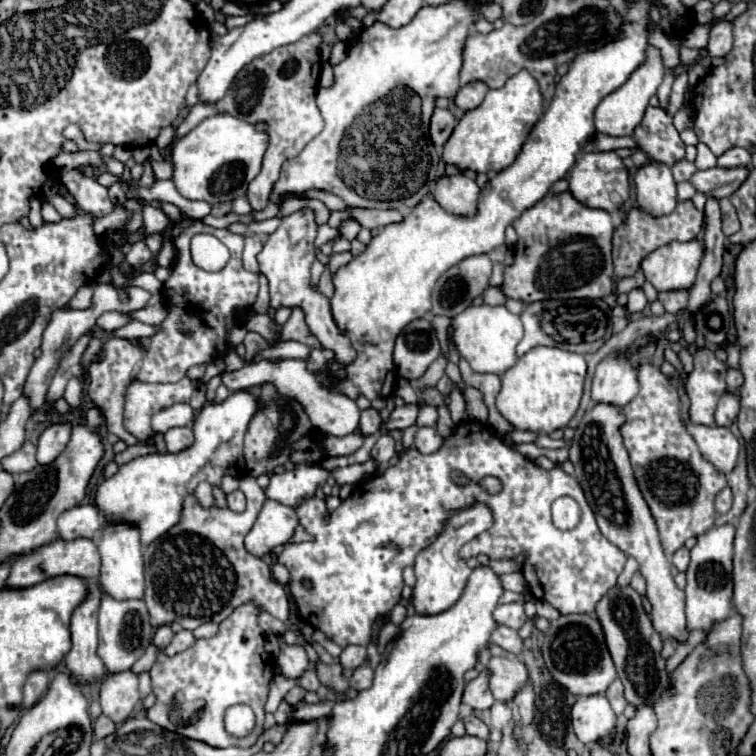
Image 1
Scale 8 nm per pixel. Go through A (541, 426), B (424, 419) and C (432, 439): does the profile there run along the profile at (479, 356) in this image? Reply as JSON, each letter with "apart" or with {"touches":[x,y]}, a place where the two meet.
{"A":{"touches":[510,367]},"B":"apart","C":"apart"}

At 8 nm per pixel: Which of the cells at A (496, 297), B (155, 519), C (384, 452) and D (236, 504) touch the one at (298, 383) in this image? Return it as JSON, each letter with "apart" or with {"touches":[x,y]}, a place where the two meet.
{"A":"apart","B":{"touches":[243,389]},"C":"apart","D":"apart"}

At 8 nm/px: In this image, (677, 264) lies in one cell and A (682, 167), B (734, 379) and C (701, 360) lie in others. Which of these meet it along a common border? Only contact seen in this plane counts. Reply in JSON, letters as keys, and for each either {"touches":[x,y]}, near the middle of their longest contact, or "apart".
{"A":"apart","B":"apart","C":"apart"}

